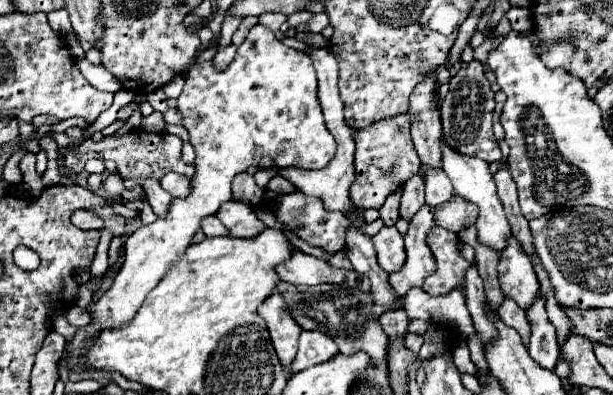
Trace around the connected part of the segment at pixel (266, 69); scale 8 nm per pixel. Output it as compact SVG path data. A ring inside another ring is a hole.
M261 24L251 28L245 42L237 48L233 62L227 68L217 70L211 60L203 62L203 64L193 64L189 68L189 72L185 76L183 92L177 98L177 110L181 112L181 122L183 122L185 130L189 132L189 142L197 154L195 156L197 174L191 180L193 190L187 198L173 200L173 206L171 206L167 218L157 218L153 224L141 226L137 232L133 232L127 238L125 262L119 268L119 272L115 274L111 290L105 292L101 296L101 300L93 304L93 312L91 312L93 322L85 328L79 328L79 332L75 334L75 338L69 344L69 356L65 358L69 368L73 368L81 362L81 356L87 350L87 344L91 342L91 336L95 336L95 332L105 330L105 328L119 328L119 326L133 320L133 316L141 308L143 300L159 284L159 280L163 278L167 268L183 256L183 252L191 244L193 234L199 230L199 222L205 216L217 214L221 204L229 202L233 198L231 196L231 182L237 174L245 172L249 166L257 166L257 168L297 166L297 168L305 168L305 170L309 170L309 168L319 170L319 168L325 168L329 164L329 160L333 160L335 150L337 150L337 144L335 144L331 132L327 132L327 128L325 128L323 114L319 112L317 74L311 64L311 58L299 50L287 48L281 40L275 38L275 34L269 28L265 28Z

